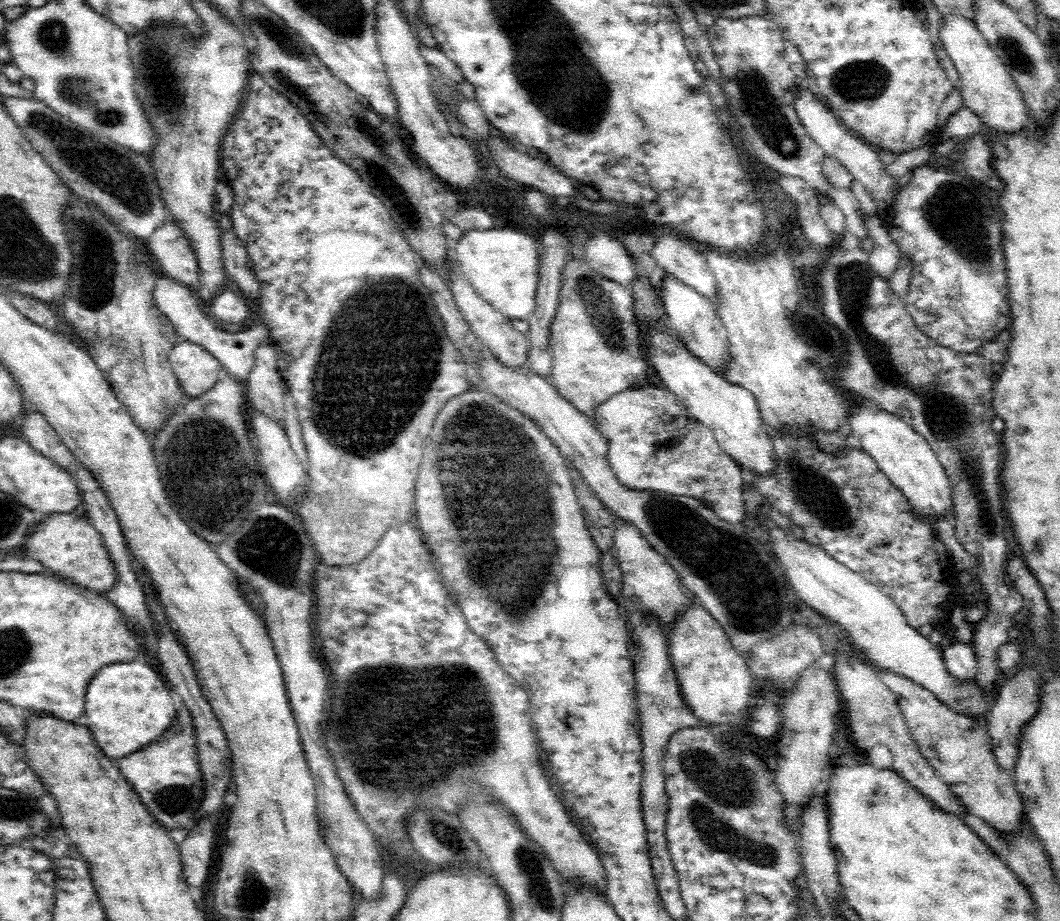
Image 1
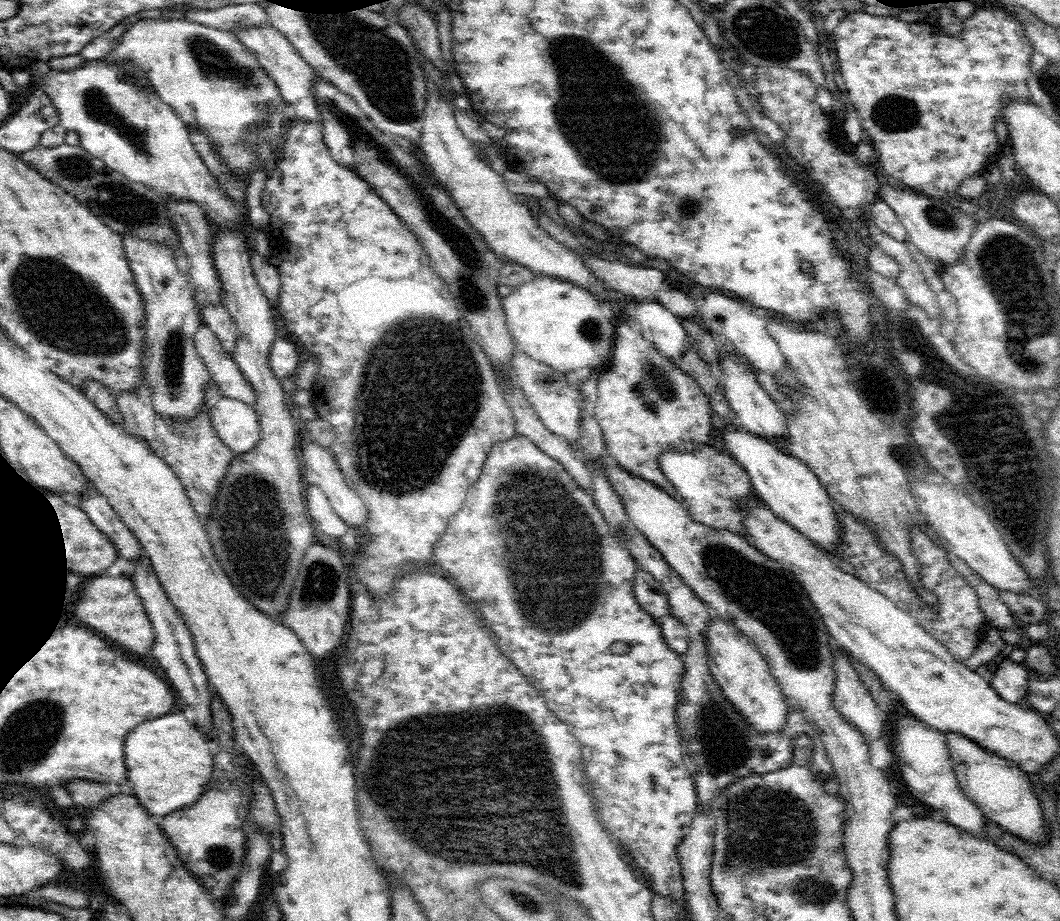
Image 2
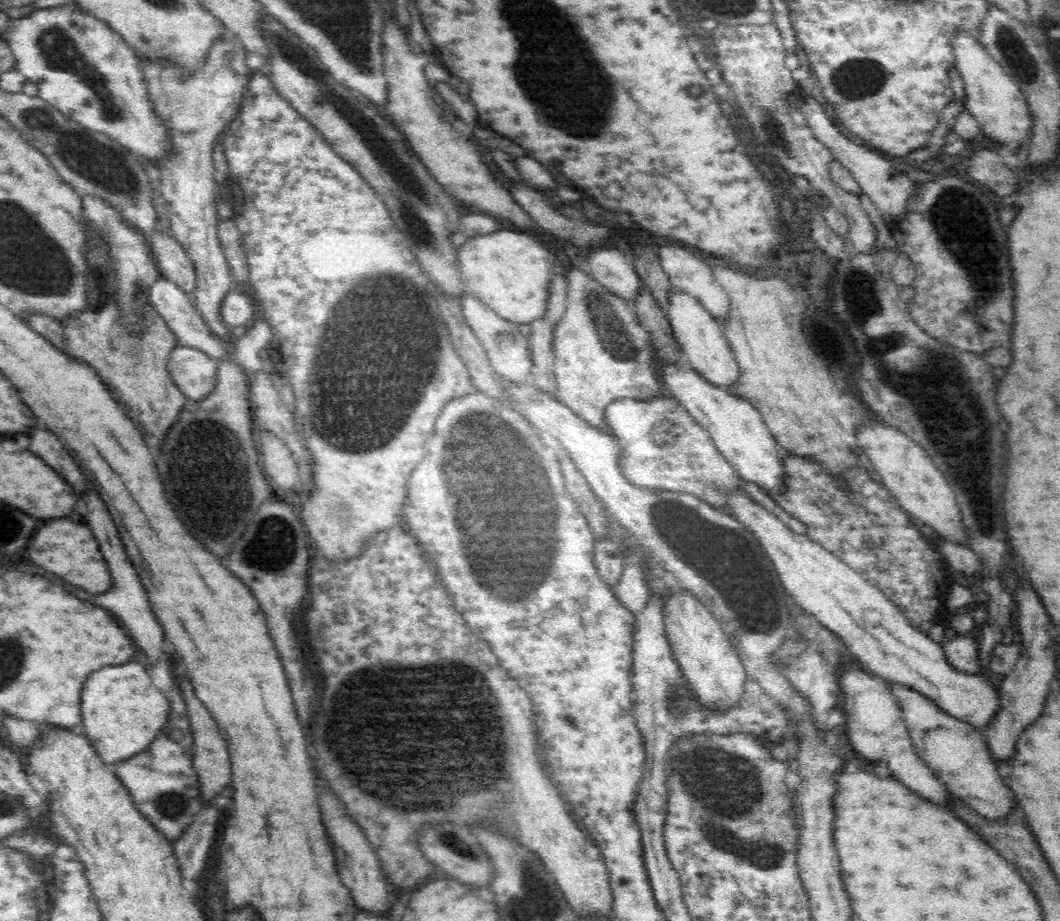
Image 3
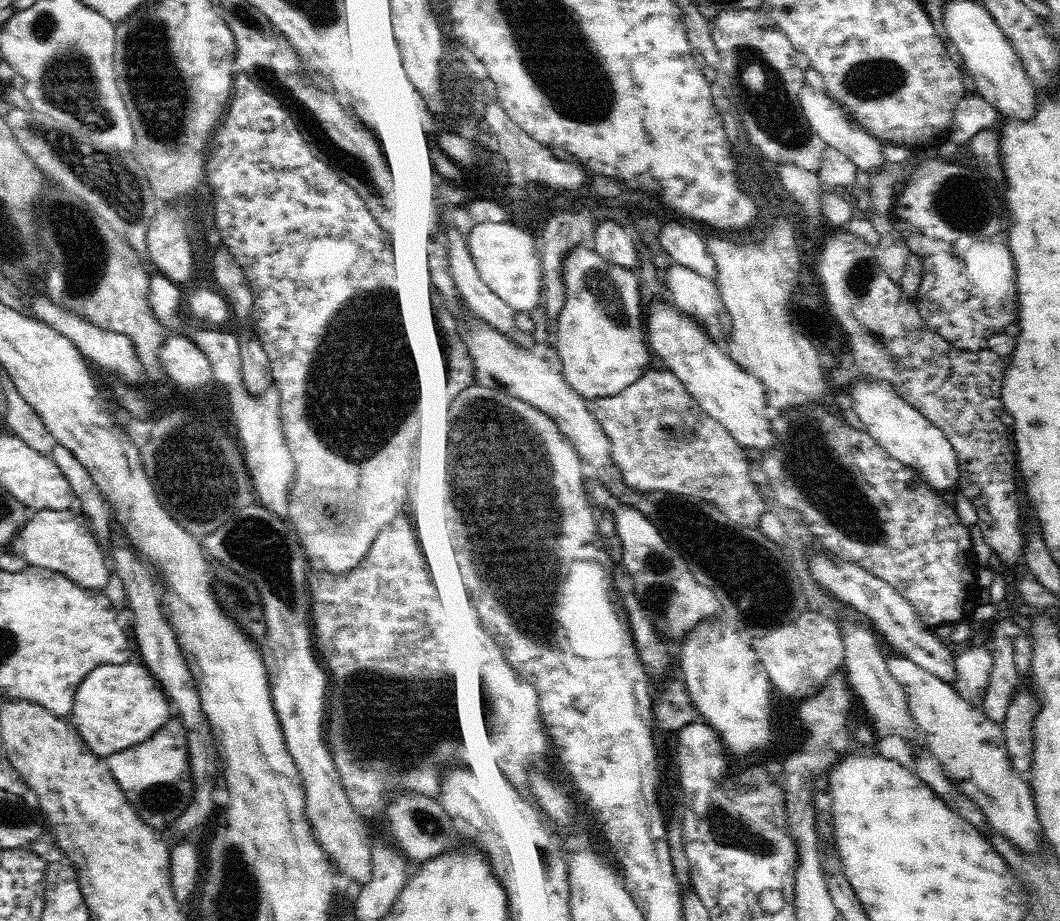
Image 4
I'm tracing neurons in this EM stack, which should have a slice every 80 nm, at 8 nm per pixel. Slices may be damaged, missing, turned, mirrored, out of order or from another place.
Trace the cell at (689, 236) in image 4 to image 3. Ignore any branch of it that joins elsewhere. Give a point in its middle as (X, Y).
(692, 274)

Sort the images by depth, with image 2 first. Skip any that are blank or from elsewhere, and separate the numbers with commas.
2, 3, 1, 4

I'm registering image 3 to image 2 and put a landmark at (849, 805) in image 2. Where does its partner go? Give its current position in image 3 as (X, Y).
(800, 767)

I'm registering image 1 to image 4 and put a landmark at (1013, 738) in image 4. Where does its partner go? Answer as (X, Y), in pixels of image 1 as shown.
(1003, 740)

